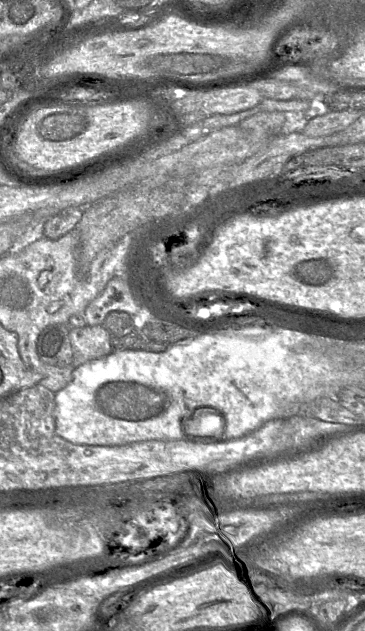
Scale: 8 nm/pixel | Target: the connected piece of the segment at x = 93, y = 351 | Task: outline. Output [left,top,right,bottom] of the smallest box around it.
[70,325,112,368]

